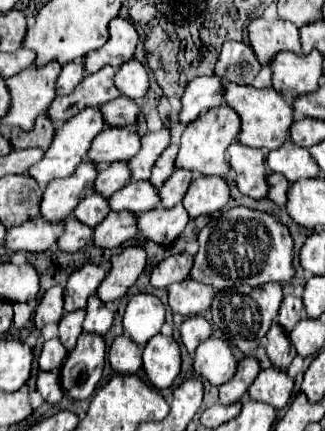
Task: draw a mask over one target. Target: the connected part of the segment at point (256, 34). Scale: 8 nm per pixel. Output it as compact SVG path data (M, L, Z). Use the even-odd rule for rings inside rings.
M251 18L249 44L263 66L267 66L269 60L281 50L291 50L301 54L299 30L293 22L287 22L287 20Z

